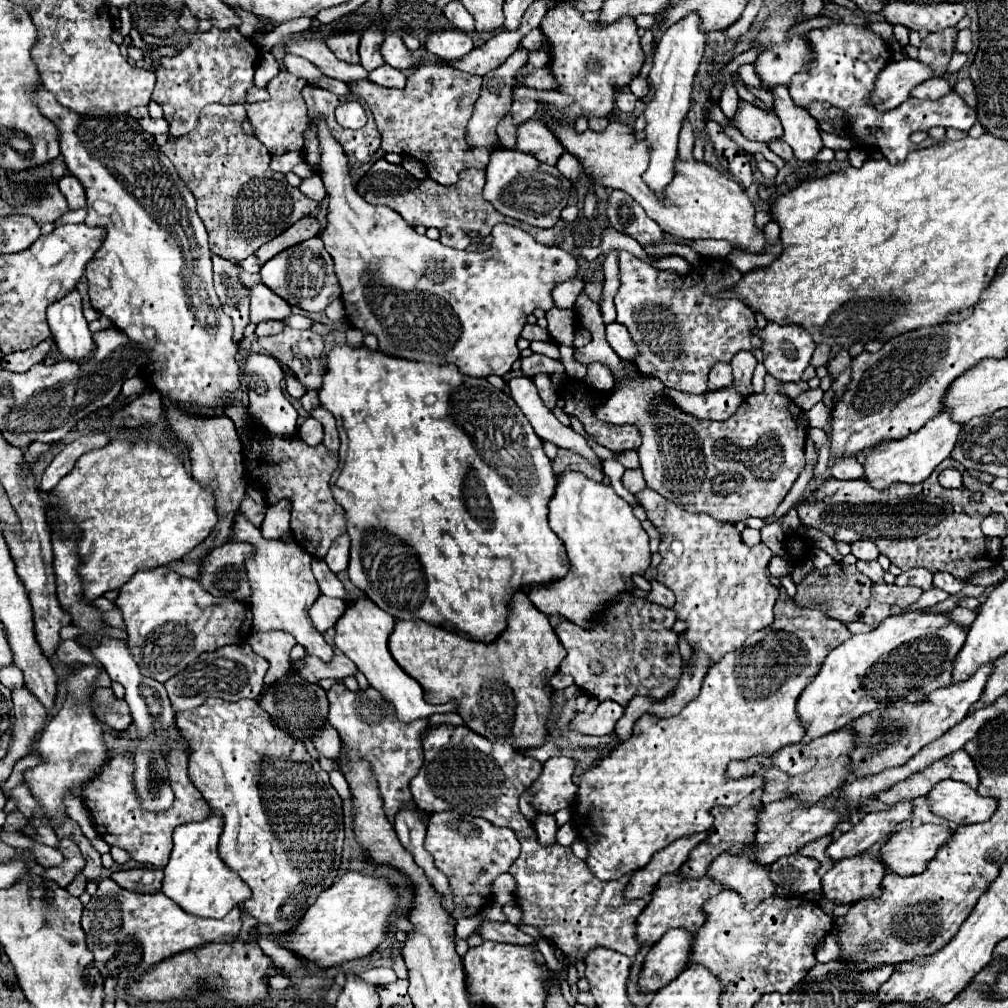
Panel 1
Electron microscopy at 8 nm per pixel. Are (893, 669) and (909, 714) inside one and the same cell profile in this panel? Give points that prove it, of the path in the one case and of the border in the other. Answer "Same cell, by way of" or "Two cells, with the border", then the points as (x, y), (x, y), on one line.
Two cells, with the border (878, 709), (900, 708), (911, 704), (911, 702), (918, 702), (923, 696), (928, 696), (931, 692)

